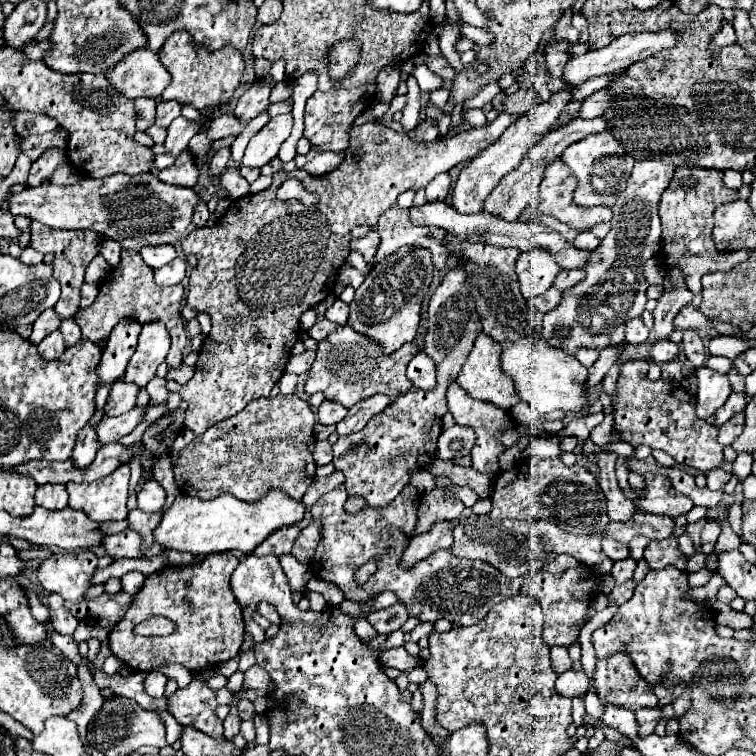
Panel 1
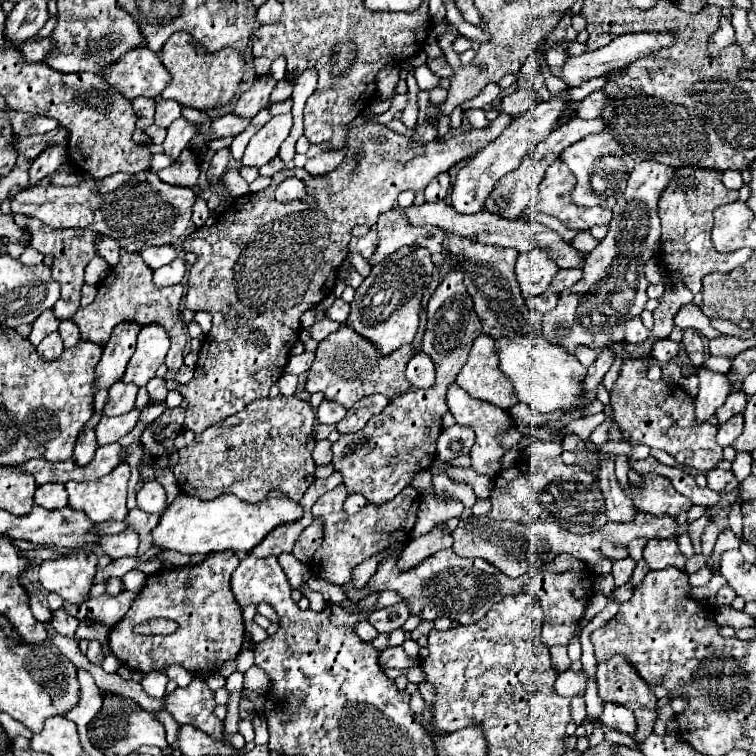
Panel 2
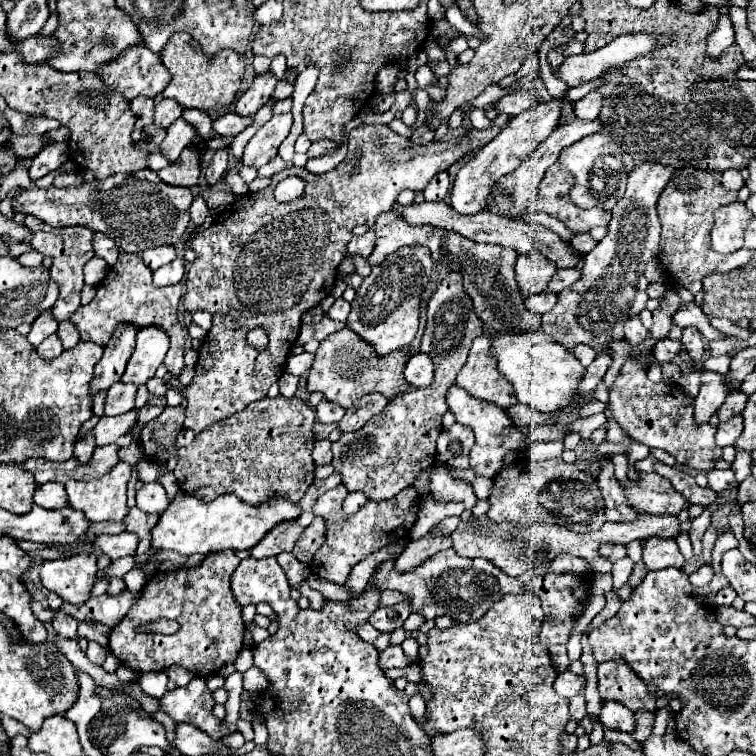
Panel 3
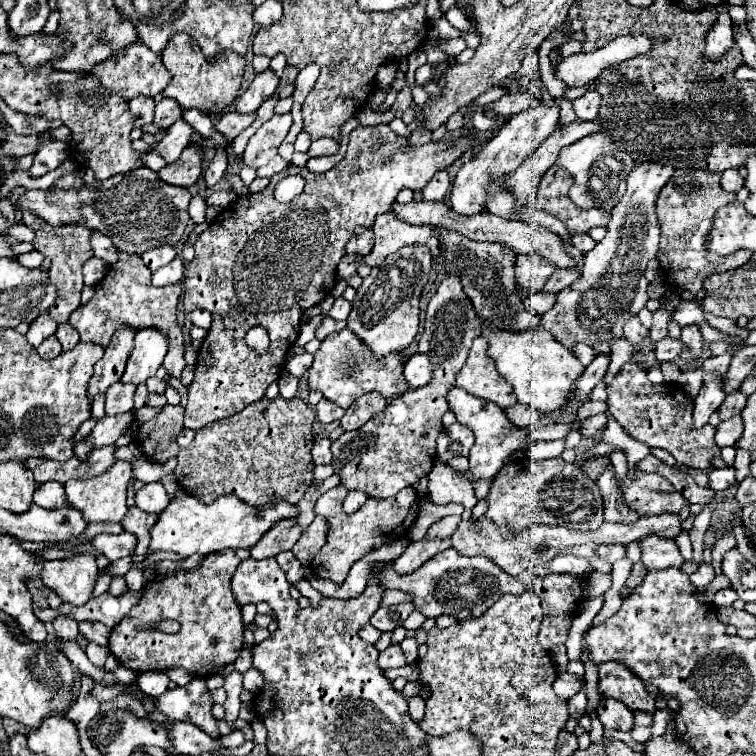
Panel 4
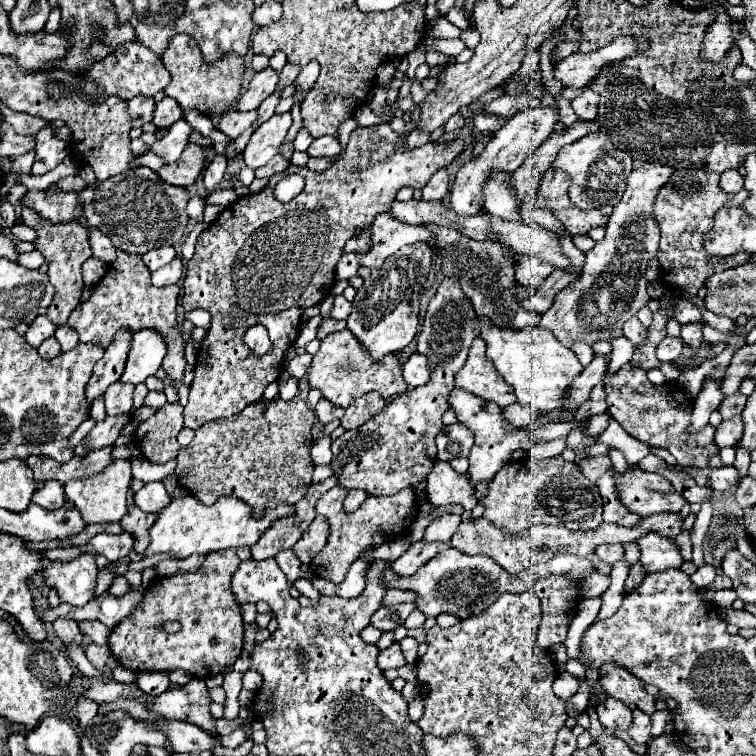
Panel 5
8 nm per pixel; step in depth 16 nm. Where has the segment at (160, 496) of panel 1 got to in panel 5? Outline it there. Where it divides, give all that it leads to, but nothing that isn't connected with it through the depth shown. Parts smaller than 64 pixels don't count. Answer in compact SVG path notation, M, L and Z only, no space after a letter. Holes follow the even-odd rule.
M146 482L136 494L134 502L144 512L158 512L170 502L170 494L166 492L162 482Z

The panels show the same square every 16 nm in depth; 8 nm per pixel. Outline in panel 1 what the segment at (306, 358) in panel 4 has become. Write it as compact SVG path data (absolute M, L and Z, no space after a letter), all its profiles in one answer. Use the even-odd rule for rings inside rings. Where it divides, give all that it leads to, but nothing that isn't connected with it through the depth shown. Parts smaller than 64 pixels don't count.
M306 350L306 352L302 352L302 354L298 354L298 356L292 356L292 358L288 360L286 372L304 374L304 372L310 370L312 362L314 362L314 352L312 352L312 350Z

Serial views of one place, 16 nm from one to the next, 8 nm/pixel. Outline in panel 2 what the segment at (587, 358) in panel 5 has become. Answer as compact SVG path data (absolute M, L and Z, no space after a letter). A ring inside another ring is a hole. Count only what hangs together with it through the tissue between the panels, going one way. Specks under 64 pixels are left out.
M578 346L576 348L576 352L574 352L574 356L588 368L588 364L592 364L594 362L594 358L598 356L598 352L596 350L592 350L592 348L588 348L588 346Z

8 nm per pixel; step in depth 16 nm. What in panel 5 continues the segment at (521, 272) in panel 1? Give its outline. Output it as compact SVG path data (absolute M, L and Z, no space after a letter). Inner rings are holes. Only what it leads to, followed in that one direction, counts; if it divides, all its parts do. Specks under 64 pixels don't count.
M520 256L516 264L516 280L522 282L528 290L534 290L552 270L554 266L540 262L538 256Z

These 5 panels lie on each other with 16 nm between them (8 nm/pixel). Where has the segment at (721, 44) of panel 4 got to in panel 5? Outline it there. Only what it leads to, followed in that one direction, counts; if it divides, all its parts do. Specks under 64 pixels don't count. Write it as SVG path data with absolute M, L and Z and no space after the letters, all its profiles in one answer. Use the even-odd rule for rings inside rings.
M720 10L716 14L716 20L704 32L700 60L708 60L712 64L720 64L724 60L724 56L728 54L728 48L732 48L728 16L726 16L724 10Z

